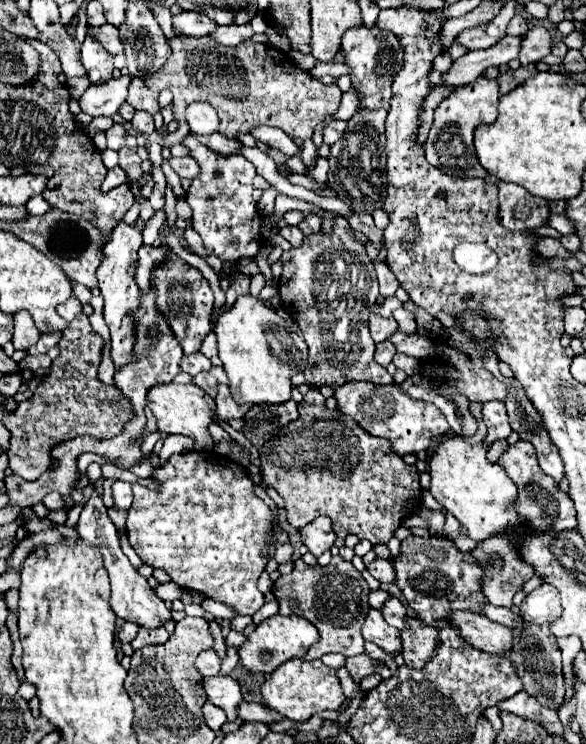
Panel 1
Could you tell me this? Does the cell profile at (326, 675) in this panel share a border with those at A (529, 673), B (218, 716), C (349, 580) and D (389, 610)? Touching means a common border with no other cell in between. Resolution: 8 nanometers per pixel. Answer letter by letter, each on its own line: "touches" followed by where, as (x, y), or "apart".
A: apart
B: apart
C: touches (311, 659)
D: apart

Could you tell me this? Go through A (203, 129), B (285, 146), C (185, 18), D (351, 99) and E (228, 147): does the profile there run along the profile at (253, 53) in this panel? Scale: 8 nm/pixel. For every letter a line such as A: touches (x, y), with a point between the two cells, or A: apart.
A: touches (210, 105)
B: touches (274, 127)
C: touches (191, 37)
D: touches (339, 104)
E: touches (225, 135)

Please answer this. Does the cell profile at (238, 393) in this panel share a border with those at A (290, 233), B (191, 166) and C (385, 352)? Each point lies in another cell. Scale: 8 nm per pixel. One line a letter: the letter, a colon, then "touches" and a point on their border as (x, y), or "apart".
A: apart
B: apart
C: apart

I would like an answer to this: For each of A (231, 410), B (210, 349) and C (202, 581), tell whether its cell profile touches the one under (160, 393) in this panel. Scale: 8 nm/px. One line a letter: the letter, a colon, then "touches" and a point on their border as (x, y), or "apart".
A: touches (214, 410)
B: apart
C: touches (204, 449)

